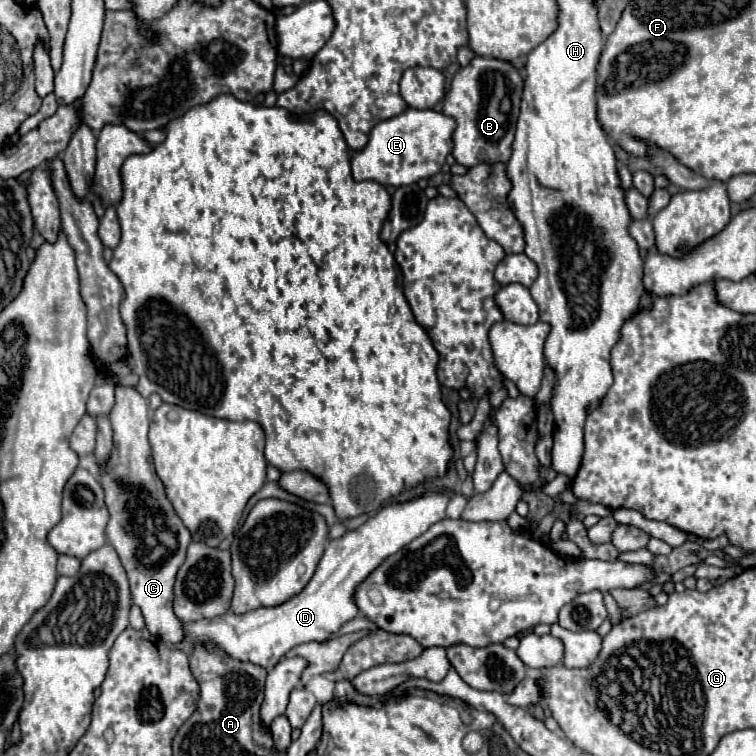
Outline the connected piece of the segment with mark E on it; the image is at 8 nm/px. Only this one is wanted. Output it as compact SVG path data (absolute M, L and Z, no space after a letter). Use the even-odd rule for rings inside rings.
M408 108L406 112L376 124L370 132L370 140L362 152L352 154L354 178L376 180L382 186L408 186L422 178L432 178L440 172L446 162L448 152L452 152L452 132L456 122L452 116L446 116L438 110L416 110Z

